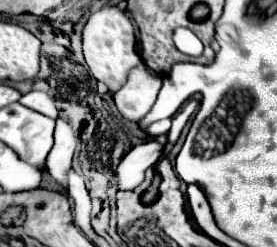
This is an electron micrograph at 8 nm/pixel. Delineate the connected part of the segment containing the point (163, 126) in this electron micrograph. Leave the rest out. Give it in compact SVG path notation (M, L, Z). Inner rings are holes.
M159 120L159 122L153 122L153 124L149 124L147 128L143 128L143 132L145 132L149 138L155 138L155 136L159 136L159 134L169 132L169 128L171 128L171 120Z

